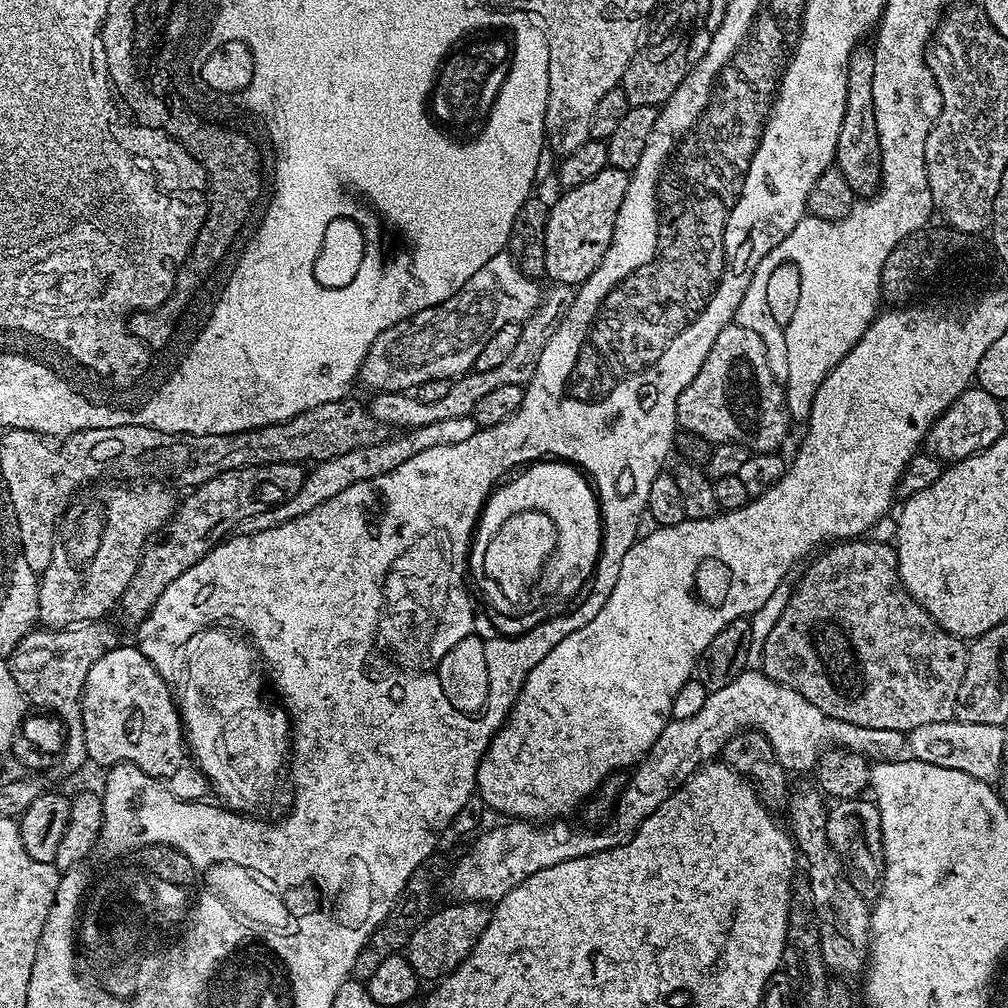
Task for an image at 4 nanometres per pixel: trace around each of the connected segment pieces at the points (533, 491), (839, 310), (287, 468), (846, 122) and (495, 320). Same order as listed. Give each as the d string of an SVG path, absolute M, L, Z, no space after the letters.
M536 462L525 467L521 472L524 472L521 476L513 475L512 481L509 479L507 482L501 483L488 497L488 503L484 505L484 510L480 513L480 519L472 537L467 563L471 579L472 576L476 579L476 588L484 595L484 600L488 603L489 610L492 611L492 624L496 627L495 631L505 636L521 636L524 632L541 624L543 620L549 620L552 616L558 616L565 611L589 583L602 547L602 521L598 497L589 477L581 469L567 462Z
M809 214L794 226L794 230L776 248L785 250L780 262L795 265L802 280L797 309L784 330L790 378L782 381L782 387L784 402L789 409L800 407L804 410L814 402L814 394L830 370L834 370L834 366L861 340L876 318L880 308L878 302L882 297L882 270L892 252L884 252L884 256L880 256L880 264L876 264L876 232L872 232L872 240L868 240L868 228L864 228L864 232L852 232L852 228L844 228L844 220L828 221Z
M298 464L250 466L242 470L226 470L222 474L218 474L218 478L210 478L210 482L199 484L197 488L191 489L185 495L188 497L185 500L183 497L179 501L176 511L172 513L171 520L145 548L138 570L134 574L134 578L130 578L130 586L126 586L126 590L122 594L119 607L124 608L125 614L133 622L145 620L148 611L154 606L154 602L158 602L158 598L162 598L162 590L166 590L166 586L170 586L170 582L174 582L174 578L186 574L186 570L190 570L190 566L198 563L210 549L215 548L229 534L235 533L250 518L271 508L277 508L282 502L294 498L294 494L298 494L298 490L302 490L305 475L305 469Z
M858 46L848 59L848 85L846 86L846 114L842 116L842 130L838 130L835 167L839 168L846 182L860 198L868 198L880 186L880 139L878 138L878 118L874 114L874 52L871 47Z
M507 251L500 252L490 258L458 294L378 334L360 367L359 383L372 388L373 393L408 392L431 380L448 382L473 371L482 346L486 346L502 326L523 322L536 311L542 299L542 288L536 284L539 283L525 274Z

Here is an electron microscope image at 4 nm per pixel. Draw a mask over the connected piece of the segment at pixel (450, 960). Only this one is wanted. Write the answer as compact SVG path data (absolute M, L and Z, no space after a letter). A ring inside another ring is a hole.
M452 902L449 908L441 912L425 915L420 925L410 934L410 942L406 955L410 966L414 966L414 974L421 981L439 982L453 972L474 950L478 938L482 938L482 930L486 930L486 922L490 915L489 909L482 904L471 902Z

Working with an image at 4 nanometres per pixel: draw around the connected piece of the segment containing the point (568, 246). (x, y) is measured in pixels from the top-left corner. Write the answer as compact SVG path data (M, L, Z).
M606 167L602 174L594 174L590 182L582 182L582 186L574 186L563 193L564 197L548 209L546 222L546 266L544 276L553 284L571 284L579 286L583 280L590 278L594 270L602 262L606 250L614 238L614 226L618 222L618 210L622 206L622 198L626 198L629 173L617 168Z

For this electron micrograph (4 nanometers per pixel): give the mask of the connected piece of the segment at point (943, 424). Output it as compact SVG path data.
M970 386L938 417L928 431L926 448L941 462L955 462L973 456L986 446L998 442L1006 430L1006 418L1000 409L1001 401L979 386Z

